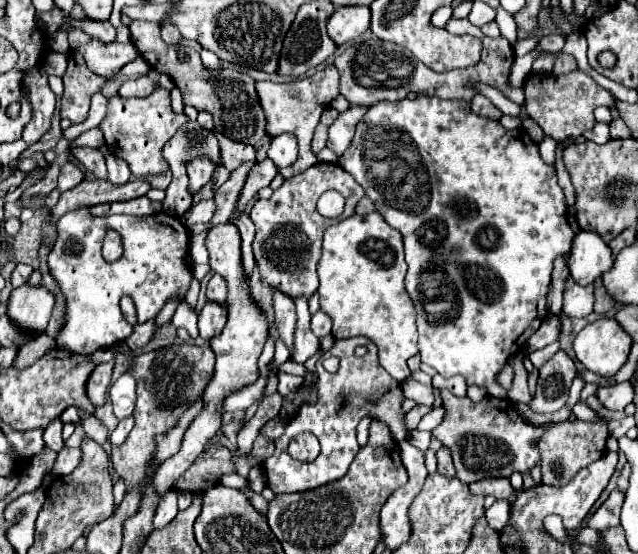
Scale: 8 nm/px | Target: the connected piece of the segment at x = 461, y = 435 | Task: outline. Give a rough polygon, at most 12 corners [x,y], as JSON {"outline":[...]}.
{"outline":[[441,390],[433,436],[461,482],[539,464],[545,428],[515,402]]}

